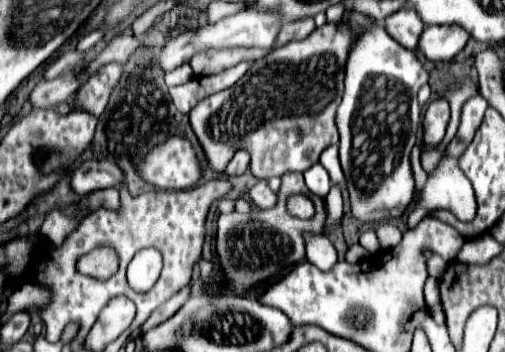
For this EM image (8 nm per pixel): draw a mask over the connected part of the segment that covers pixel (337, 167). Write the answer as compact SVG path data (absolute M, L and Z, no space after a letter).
M338 145L330 146L326 148L320 156L319 162L323 164L323 168L329 172L331 176L331 182L333 184L343 184L345 176L341 172L341 164L339 164Z

